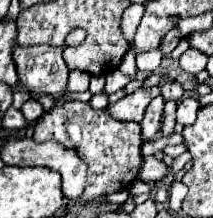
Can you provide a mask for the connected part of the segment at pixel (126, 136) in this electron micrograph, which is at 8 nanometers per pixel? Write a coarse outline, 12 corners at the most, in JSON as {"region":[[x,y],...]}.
{"region":[[66,100],[32,138],[76,150],[80,200],[128,188],[142,166],[140,124]]}

